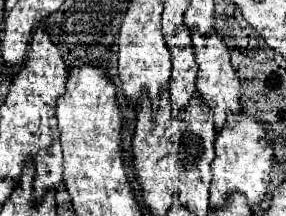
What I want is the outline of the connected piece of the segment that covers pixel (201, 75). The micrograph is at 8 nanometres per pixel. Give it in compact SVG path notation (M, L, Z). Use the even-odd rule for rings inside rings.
M192 30L192 46L196 52L196 64L198 64L196 88L198 88L200 96L206 100L206 104L210 104L214 122L216 122L216 130L220 130L220 126L224 126L224 122L226 122L228 110L240 112L240 80L238 80L236 70L230 64L230 50L216 30L210 30L206 36Z

